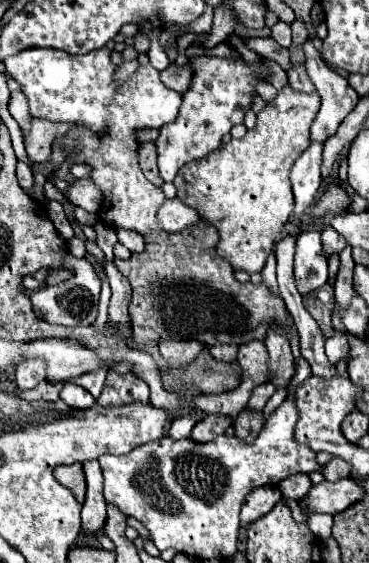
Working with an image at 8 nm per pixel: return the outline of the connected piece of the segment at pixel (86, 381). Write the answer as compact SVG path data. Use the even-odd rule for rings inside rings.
M92 371L92 373L86 373L82 375L82 379L72 379L72 383L82 383L82 387L86 387L94 399L100 395L102 387L104 387L104 373L98 373L98 371Z

